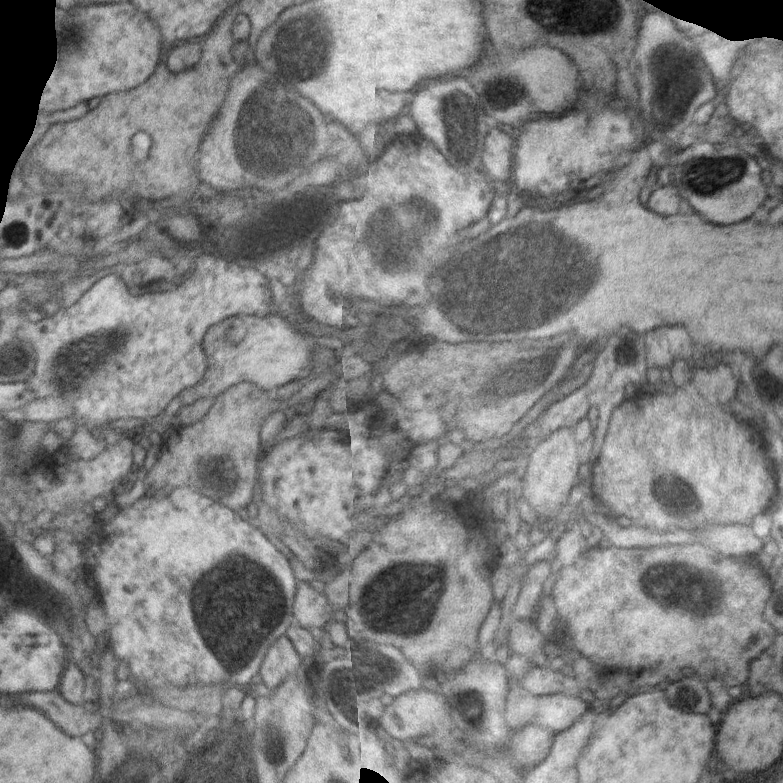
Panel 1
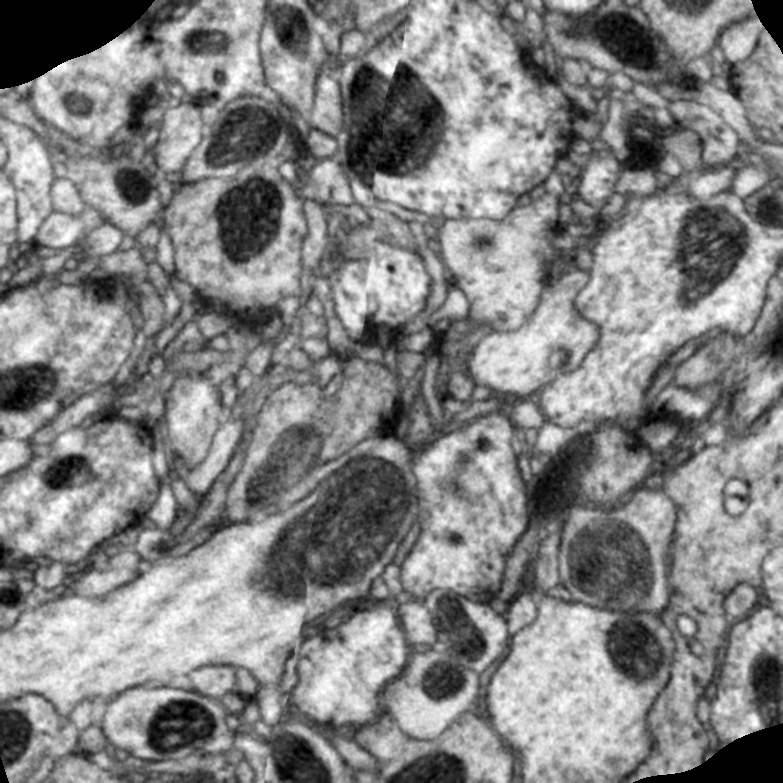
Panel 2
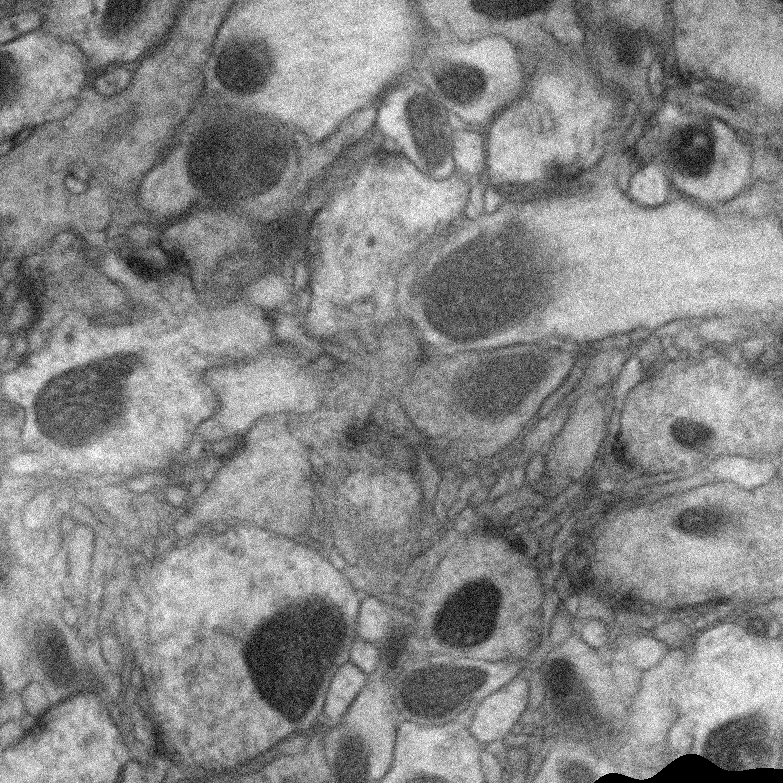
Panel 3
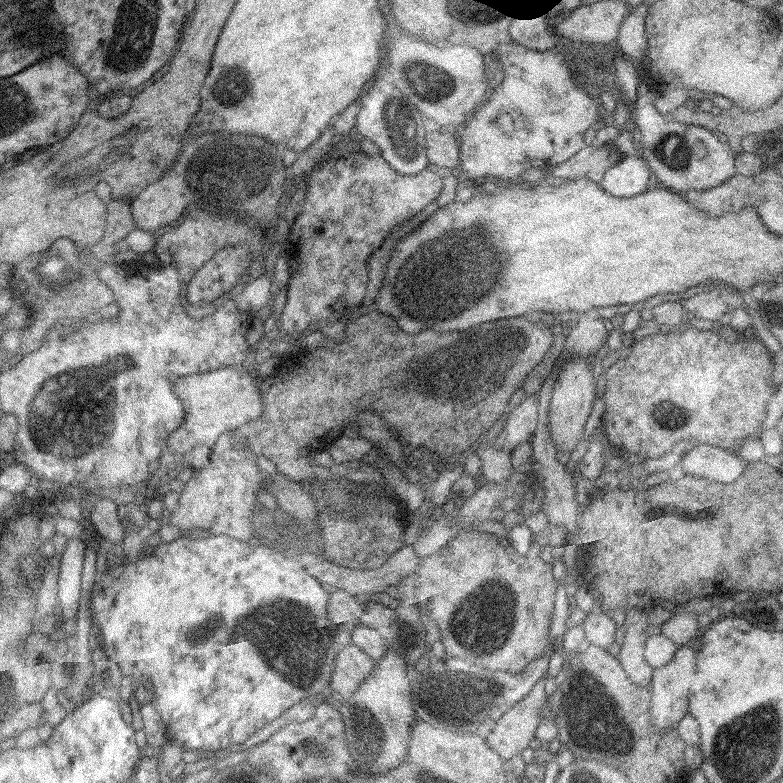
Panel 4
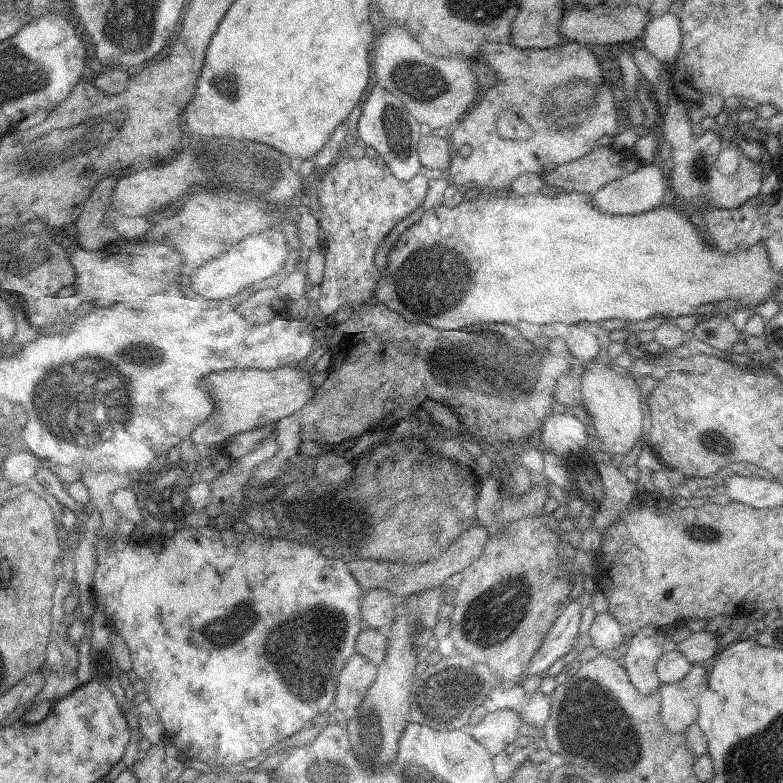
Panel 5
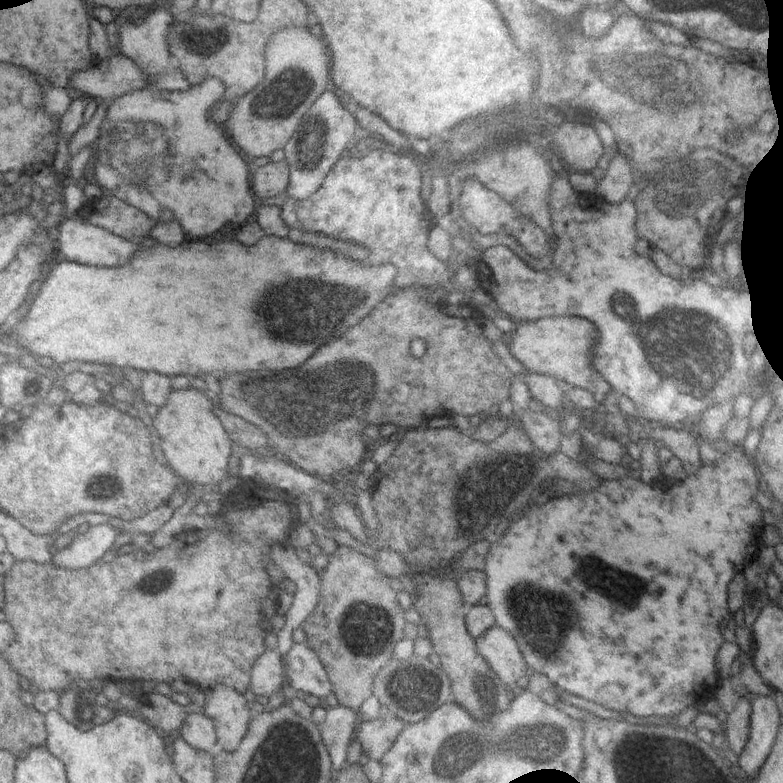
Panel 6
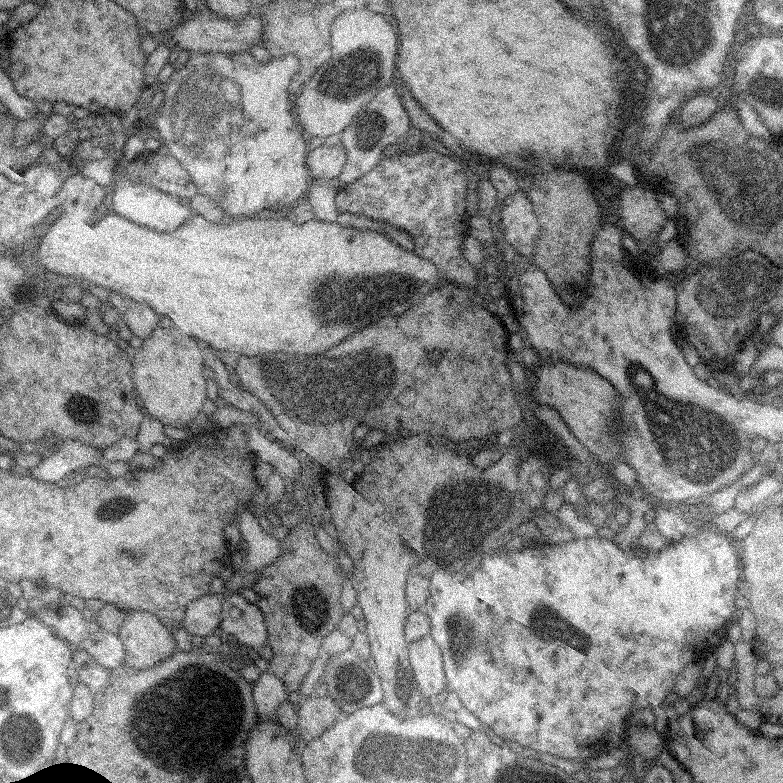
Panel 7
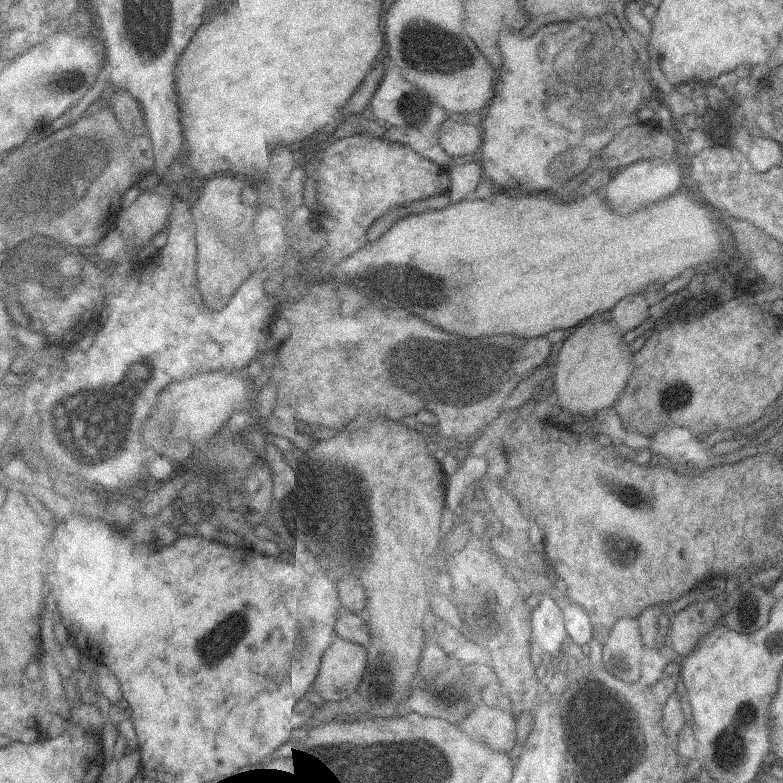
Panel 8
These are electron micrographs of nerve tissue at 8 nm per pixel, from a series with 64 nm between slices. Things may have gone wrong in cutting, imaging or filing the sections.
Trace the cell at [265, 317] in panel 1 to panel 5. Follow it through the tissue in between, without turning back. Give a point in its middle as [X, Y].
[250, 398]

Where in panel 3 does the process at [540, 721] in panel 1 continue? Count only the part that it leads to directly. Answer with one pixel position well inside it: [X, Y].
[647, 652]

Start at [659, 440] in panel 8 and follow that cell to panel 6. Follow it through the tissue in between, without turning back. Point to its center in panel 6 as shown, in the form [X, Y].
[91, 543]

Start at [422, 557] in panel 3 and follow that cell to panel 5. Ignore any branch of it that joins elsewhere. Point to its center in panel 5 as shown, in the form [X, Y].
[406, 580]

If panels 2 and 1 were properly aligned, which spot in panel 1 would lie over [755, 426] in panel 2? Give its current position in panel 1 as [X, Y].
[113, 197]

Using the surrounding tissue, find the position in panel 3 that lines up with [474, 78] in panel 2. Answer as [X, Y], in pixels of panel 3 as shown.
[202, 674]

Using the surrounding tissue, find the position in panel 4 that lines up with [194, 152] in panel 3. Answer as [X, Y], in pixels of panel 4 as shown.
[188, 167]

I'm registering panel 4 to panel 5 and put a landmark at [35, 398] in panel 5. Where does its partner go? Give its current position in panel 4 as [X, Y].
[33, 411]

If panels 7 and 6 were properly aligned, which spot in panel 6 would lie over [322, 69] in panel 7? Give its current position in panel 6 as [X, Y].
[256, 90]

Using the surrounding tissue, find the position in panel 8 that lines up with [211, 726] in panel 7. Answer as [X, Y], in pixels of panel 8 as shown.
[583, 739]

